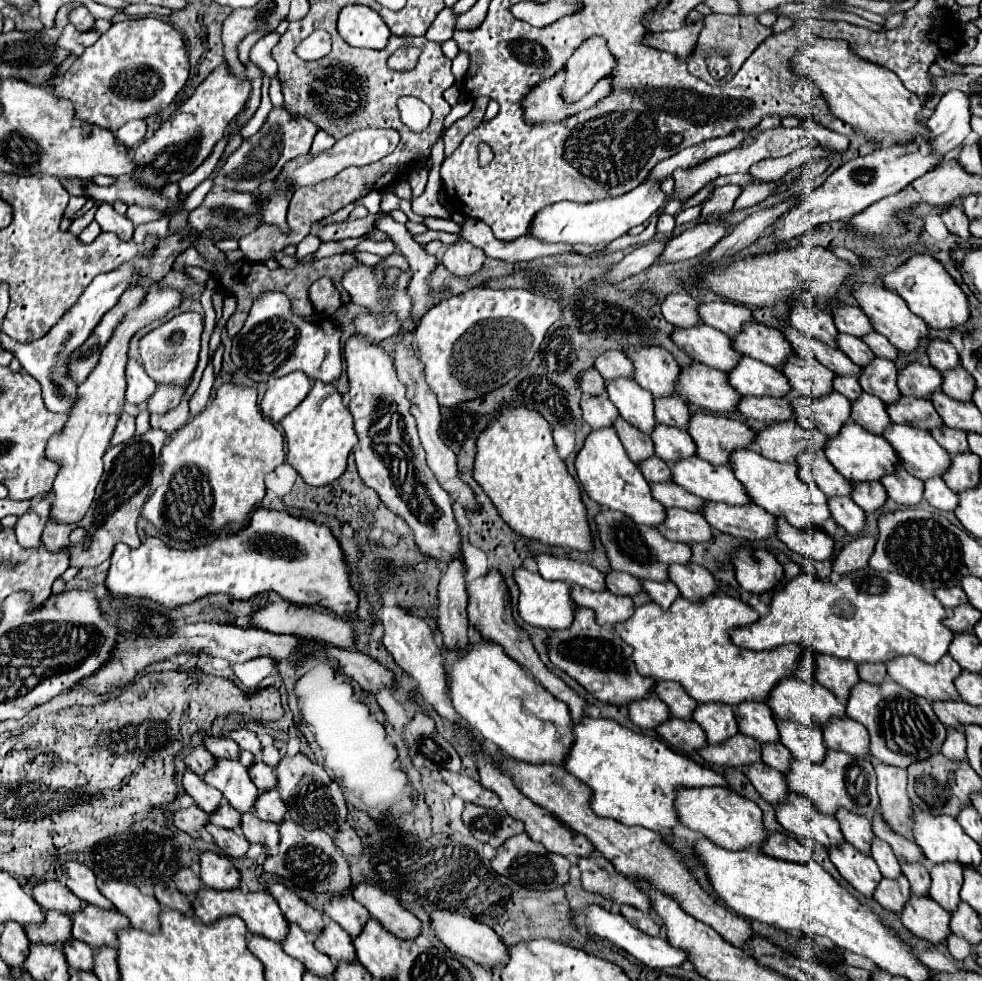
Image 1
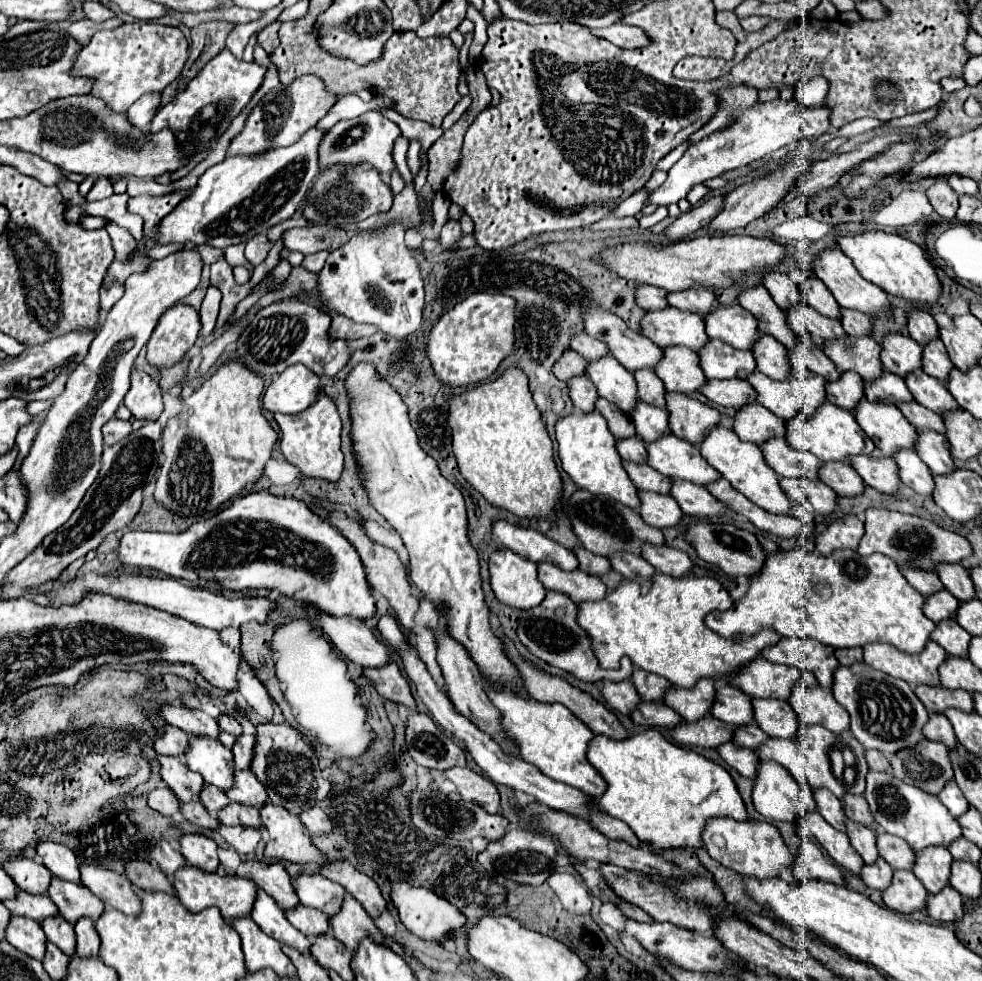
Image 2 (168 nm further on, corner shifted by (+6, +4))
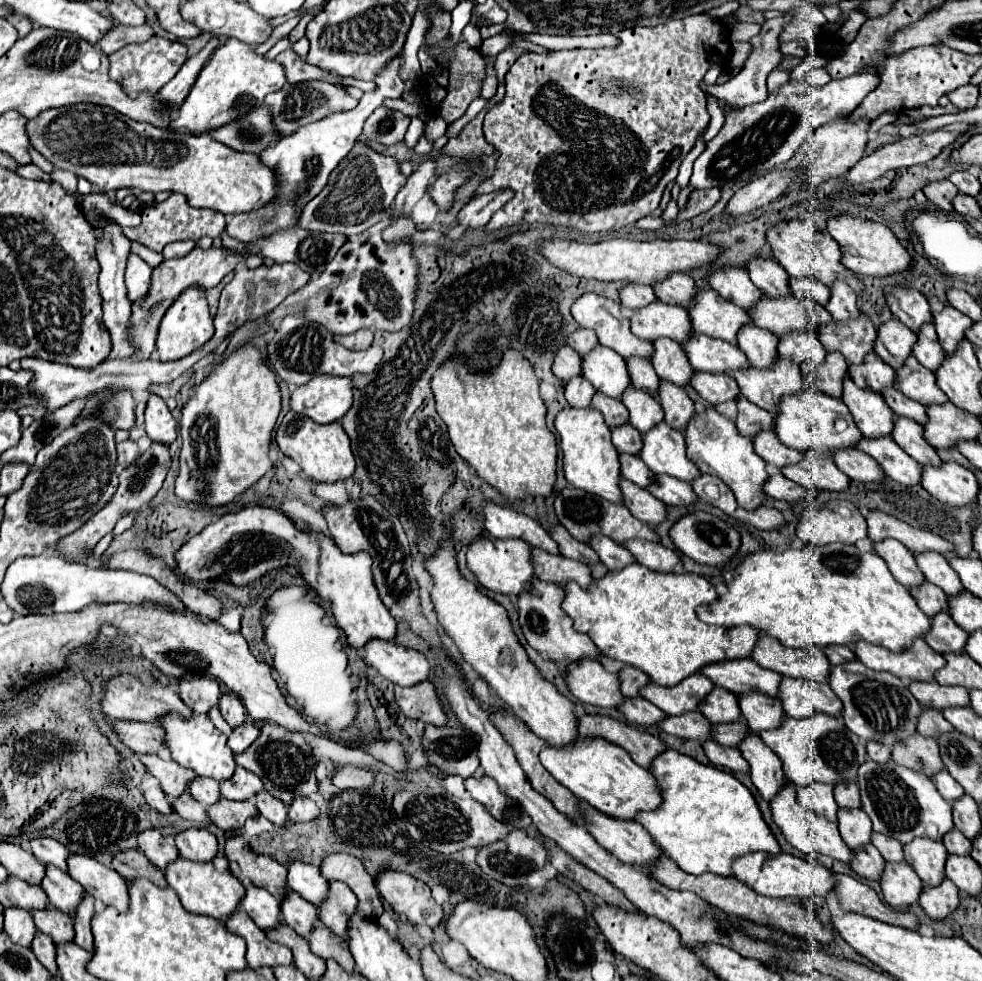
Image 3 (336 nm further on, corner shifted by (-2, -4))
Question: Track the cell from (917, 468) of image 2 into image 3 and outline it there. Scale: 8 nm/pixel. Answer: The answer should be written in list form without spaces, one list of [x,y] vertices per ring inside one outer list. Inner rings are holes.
[[[864,437],[864,443],[860,443],[860,451],[874,457],[878,465],[884,469],[884,473],[894,481],[906,487],[922,483],[922,467],[892,437]]]

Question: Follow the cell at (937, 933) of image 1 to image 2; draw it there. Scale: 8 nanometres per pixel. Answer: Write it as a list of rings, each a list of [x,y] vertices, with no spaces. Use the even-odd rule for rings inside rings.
[[[894,871],[890,887],[884,889],[882,893],[886,907],[904,915],[922,909],[926,903],[926,897],[928,897],[928,891],[912,871]]]

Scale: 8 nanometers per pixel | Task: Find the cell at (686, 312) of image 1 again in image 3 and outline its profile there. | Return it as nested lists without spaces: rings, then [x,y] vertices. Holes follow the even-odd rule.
[[[636,283],[626,285],[620,291],[620,299],[622,299],[624,313],[634,313],[636,309],[646,307],[646,305],[658,301],[658,297],[656,297],[656,293],[654,293],[652,287],[648,287],[648,285],[636,285]]]

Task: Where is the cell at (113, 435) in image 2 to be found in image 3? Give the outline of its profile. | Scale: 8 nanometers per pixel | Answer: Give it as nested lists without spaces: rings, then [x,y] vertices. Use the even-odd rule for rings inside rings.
[[[132,439],[116,443],[116,449],[118,449],[118,465],[120,467],[128,467],[138,457],[138,453],[140,453],[136,441],[132,441]]]

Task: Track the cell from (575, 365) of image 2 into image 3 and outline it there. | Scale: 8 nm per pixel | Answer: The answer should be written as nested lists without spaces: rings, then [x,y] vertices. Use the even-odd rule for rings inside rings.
[[[564,345],[556,357],[554,357],[554,363],[552,363],[552,373],[560,379],[560,381],[568,381],[576,375],[582,375],[582,357],[572,351],[572,347]]]

